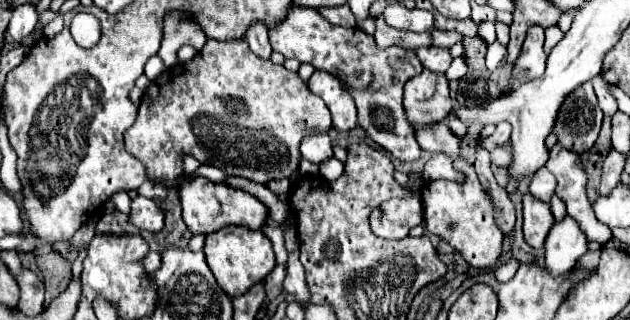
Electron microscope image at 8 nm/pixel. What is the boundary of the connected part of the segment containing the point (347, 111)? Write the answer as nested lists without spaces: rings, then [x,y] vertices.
[[[316,70],[306,84],[308,84],[310,92],[320,96],[326,102],[328,110],[332,112],[332,128],[336,128],[338,132],[348,132],[348,130],[356,128],[354,100],[342,88],[342,84],[338,84],[338,80],[334,80],[334,76]]]

